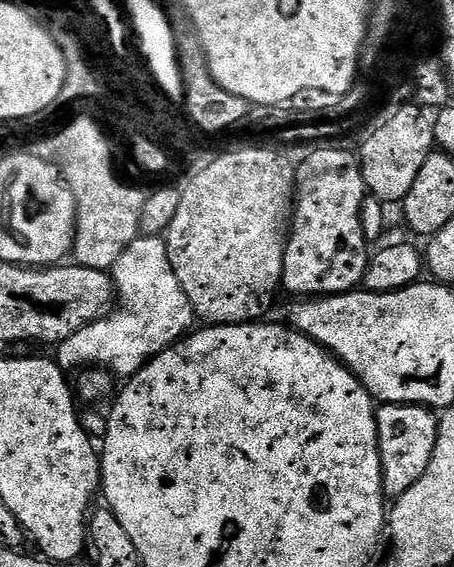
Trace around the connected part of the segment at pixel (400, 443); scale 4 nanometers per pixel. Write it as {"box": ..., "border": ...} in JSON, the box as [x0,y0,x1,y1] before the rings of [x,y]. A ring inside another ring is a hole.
{"box":[377,404,438,498],"border":[[[382,404],[377,409],[378,417],[378,449],[382,459],[382,491],[387,497],[397,498],[404,490],[412,490],[416,482],[428,470],[428,462],[432,462],[432,450],[436,450],[438,437],[438,416],[421,404]]]}

